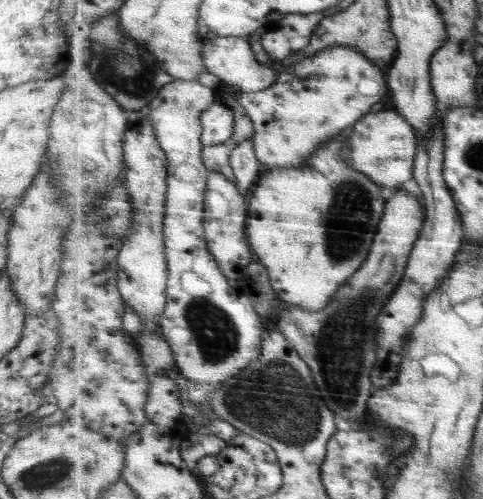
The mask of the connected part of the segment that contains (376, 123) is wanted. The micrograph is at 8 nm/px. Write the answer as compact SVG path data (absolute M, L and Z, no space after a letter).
M393 107L387 111L372 111L345 132L349 148L353 146L353 149L345 149L347 153L344 158L355 169L366 173L378 183L385 191L385 197L391 198L405 187L407 181L416 179L415 168L420 145L418 133L398 109Z

